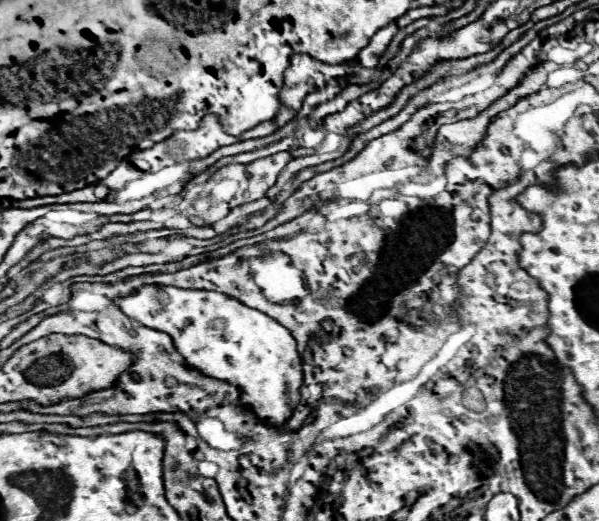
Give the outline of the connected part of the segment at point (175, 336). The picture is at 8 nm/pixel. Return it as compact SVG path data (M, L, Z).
M142 286L138 292L118 298L118 306L144 326L168 332L188 368L240 388L238 404L248 406L264 424L282 428L298 406L302 360L296 352L296 340L270 316L218 292L174 286Z

